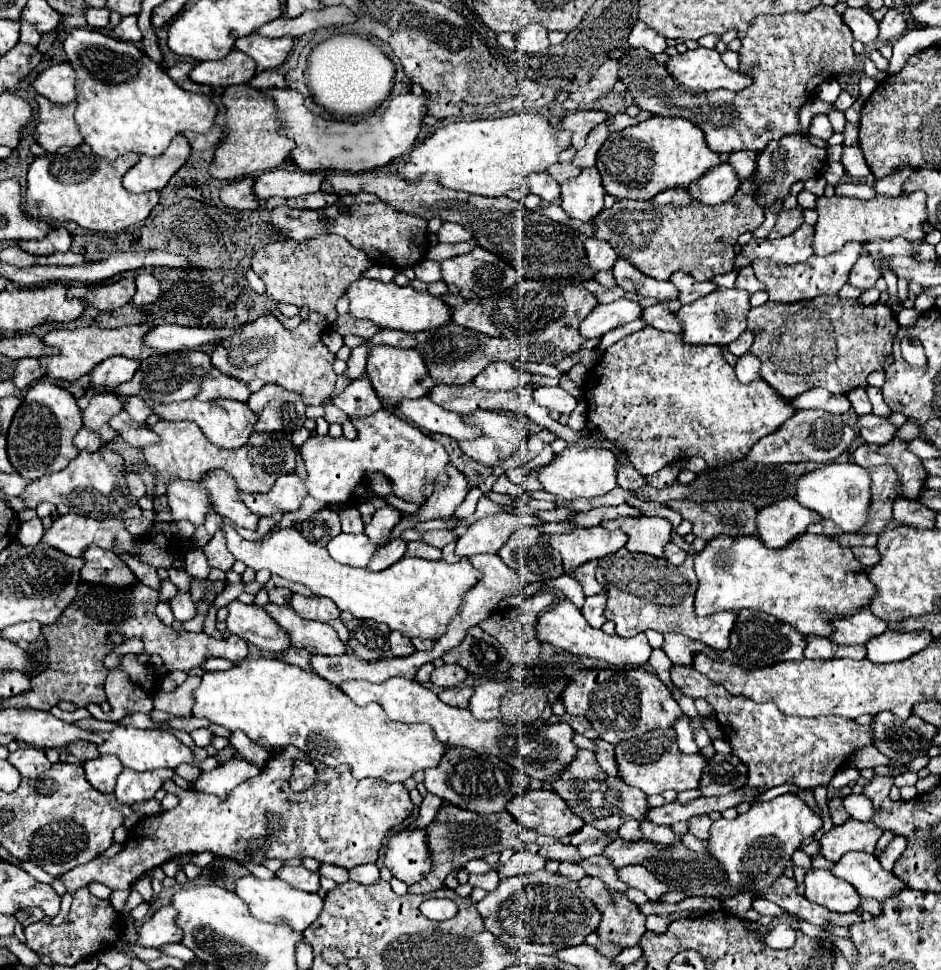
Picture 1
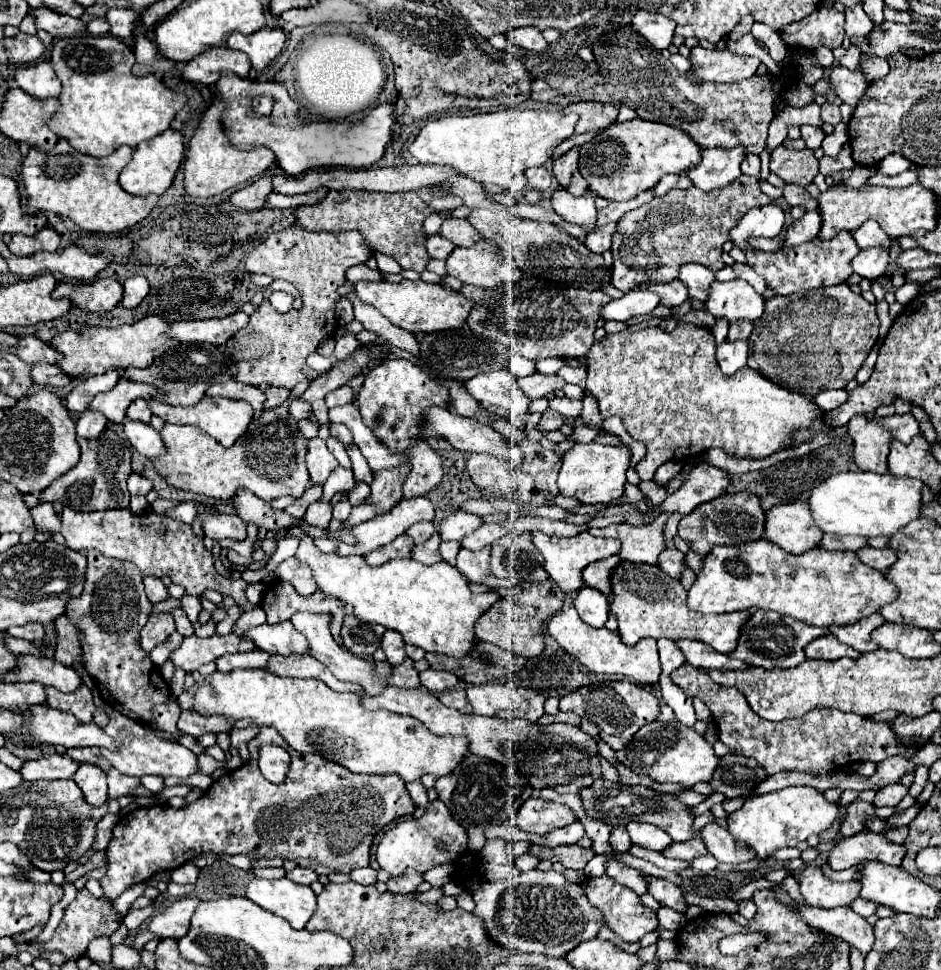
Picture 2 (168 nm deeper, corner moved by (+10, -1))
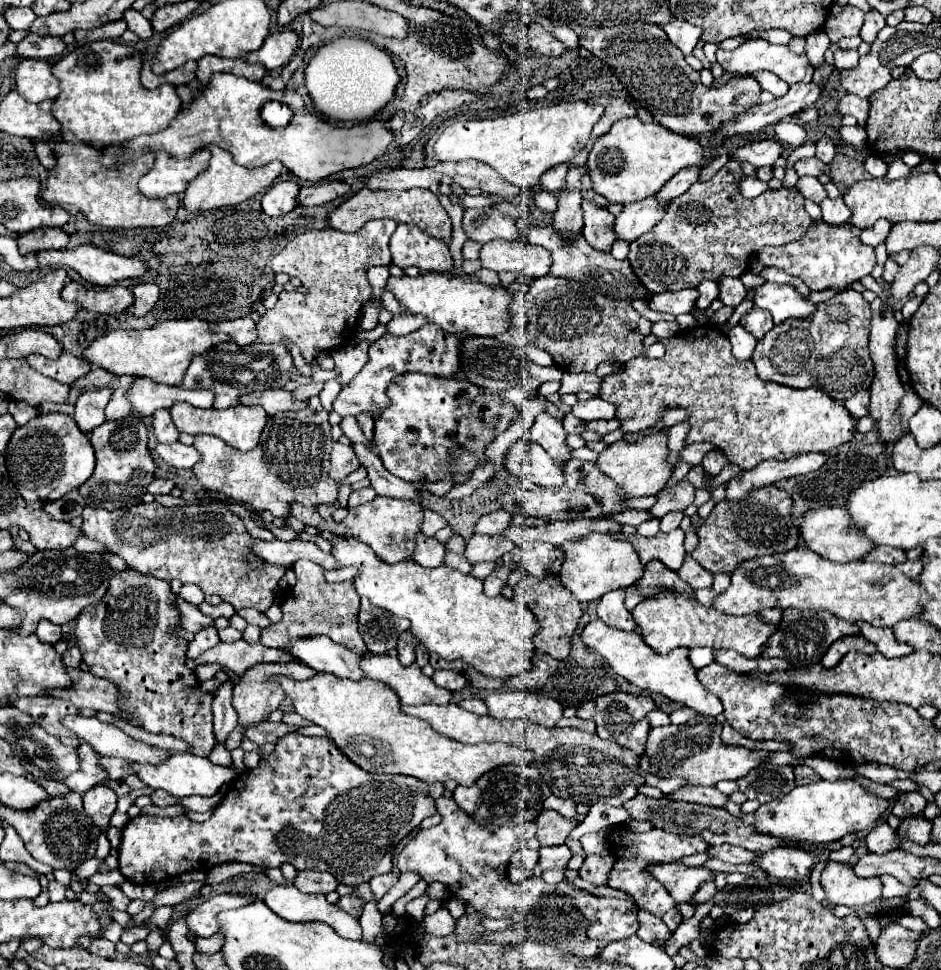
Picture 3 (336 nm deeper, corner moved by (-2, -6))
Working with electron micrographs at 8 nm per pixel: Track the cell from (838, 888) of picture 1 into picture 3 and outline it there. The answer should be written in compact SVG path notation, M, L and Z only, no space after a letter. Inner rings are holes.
M828 861L822 871L822 889L830 905L846 905L852 909L864 907L882 895L882 883L878 877L856 877L846 863Z

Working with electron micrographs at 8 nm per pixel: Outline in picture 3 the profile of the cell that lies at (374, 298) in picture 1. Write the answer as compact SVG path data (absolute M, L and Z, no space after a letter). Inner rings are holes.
M426 273L418 277L390 277L386 287L406 313L424 315L444 333L458 337L494 337L508 329L508 305L512 293L504 287L488 287L472 277L458 277L450 273Z

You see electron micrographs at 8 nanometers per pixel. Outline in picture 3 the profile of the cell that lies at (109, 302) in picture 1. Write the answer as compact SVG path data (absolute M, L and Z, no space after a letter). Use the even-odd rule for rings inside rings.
M76 281L66 283L62 289L64 301L74 301L82 309L94 313L122 313L134 303L134 295L130 289L112 285L112 287L90 287Z

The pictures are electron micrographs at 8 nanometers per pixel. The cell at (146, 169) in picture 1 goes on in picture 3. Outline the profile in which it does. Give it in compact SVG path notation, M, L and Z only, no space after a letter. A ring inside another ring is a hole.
M208 149L194 151L186 159L176 159L166 151L158 151L154 167L140 179L138 189L148 199L184 193L188 183L206 169L208 159L210 159Z

